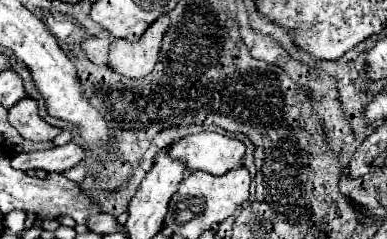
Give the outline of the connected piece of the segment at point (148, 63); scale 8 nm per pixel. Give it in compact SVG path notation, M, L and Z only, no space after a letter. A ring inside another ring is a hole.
M159 16L159 20L155 20L155 24L139 40L135 42L127 38L113 40L109 52L109 66L129 78L147 76L157 64L163 36L167 34L169 26L171 26L169 16Z

